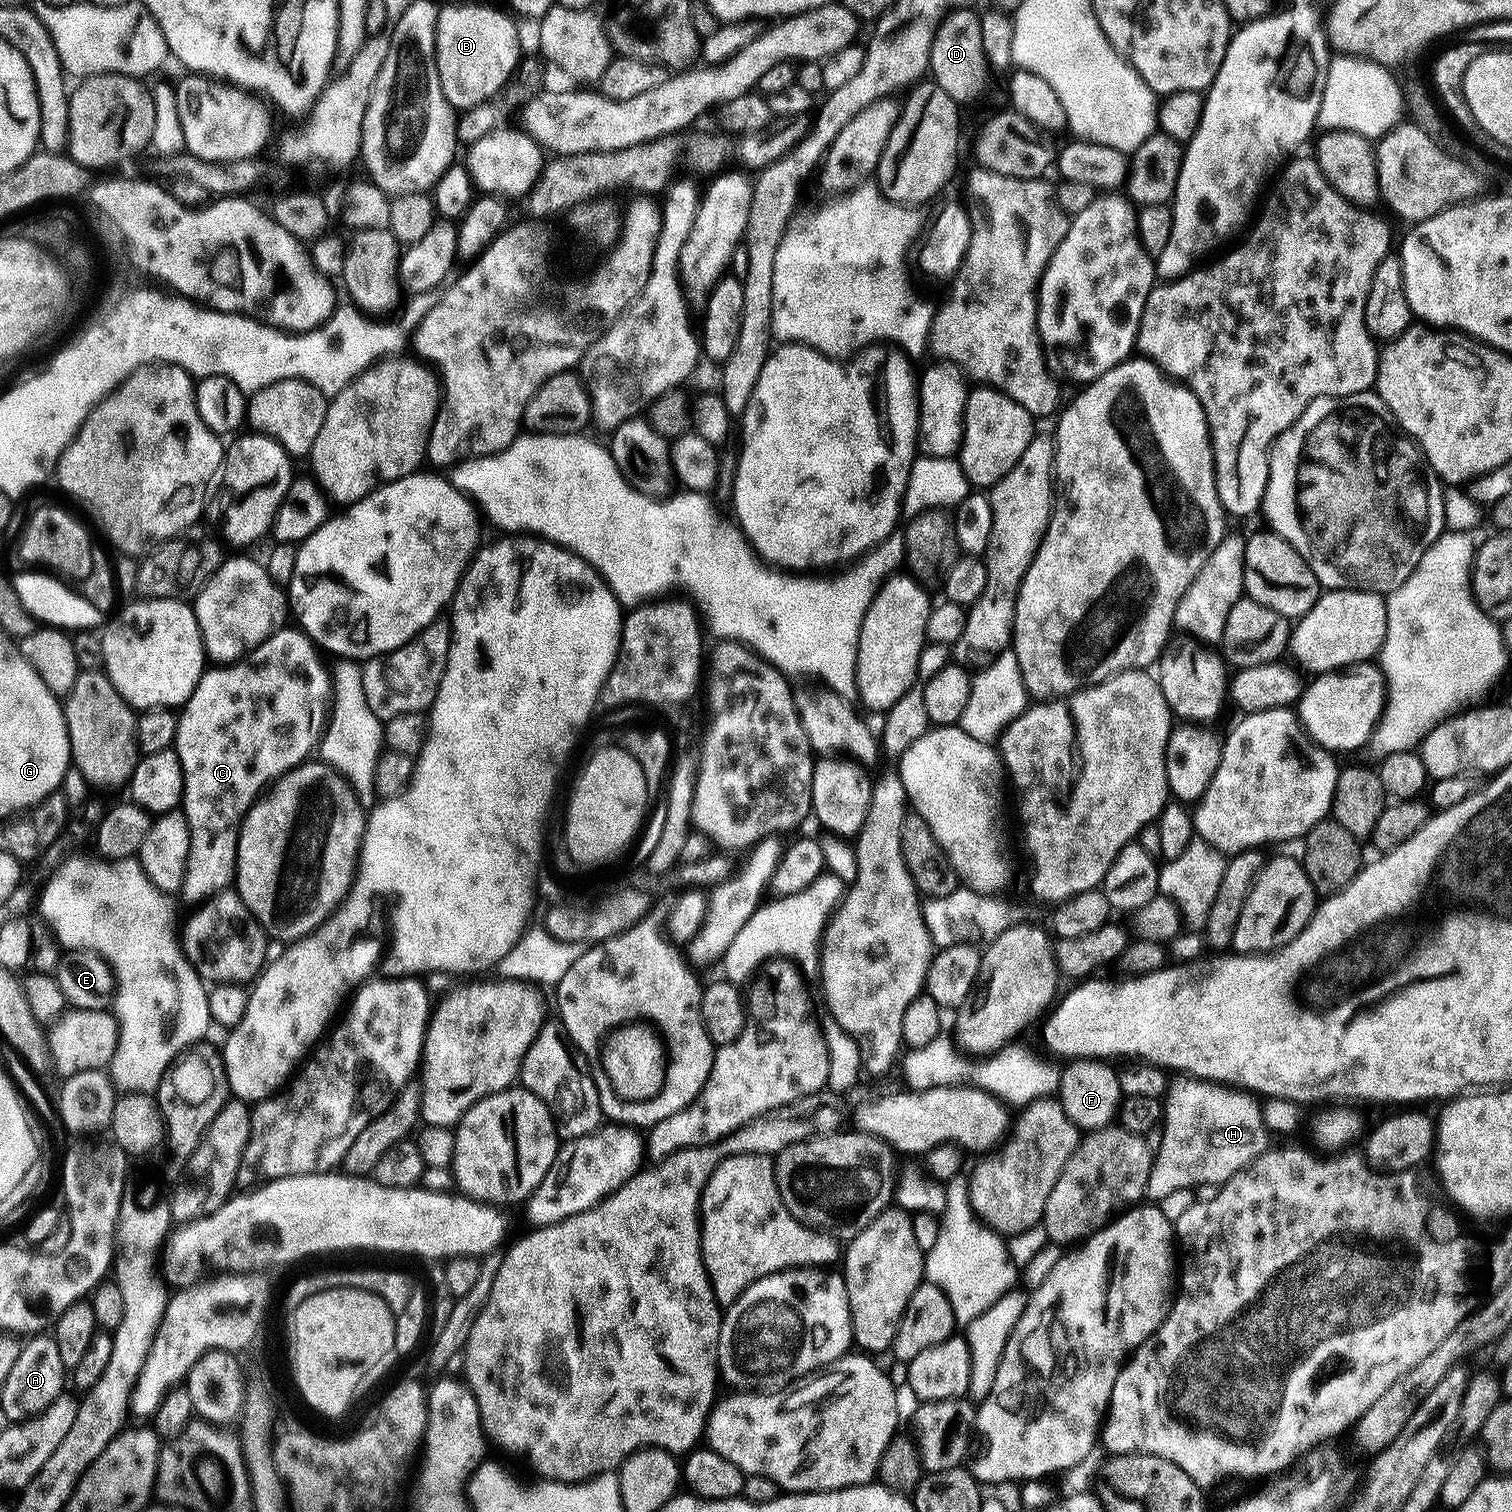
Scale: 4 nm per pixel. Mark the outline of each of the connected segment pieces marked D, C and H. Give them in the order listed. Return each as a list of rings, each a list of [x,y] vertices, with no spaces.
[[[958,8],[955,12],[949,12],[948,17],[938,26],[932,43],[931,79],[942,86],[942,90],[946,90],[950,98],[964,102],[983,94],[984,87],[988,84],[988,70],[990,71],[990,63],[982,48],[979,15],[972,8]]]
[[[281,627],[279,630],[267,636],[258,647],[252,649],[243,658],[223,666],[209,667],[200,676],[200,680],[194,686],[190,698],[179,709],[176,721],[176,742],[175,750],[178,758],[182,762],[182,774],[184,775],[184,794],[182,797],[182,811],[186,822],[190,826],[190,854],[186,862],[186,874],[179,890],[179,895],[184,896],[184,900],[191,906],[199,906],[205,900],[212,899],[218,892],[223,892],[233,883],[236,874],[236,847],[240,841],[240,825],[244,823],[245,816],[248,815],[249,808],[256,803],[258,797],[265,791],[266,785],[273,778],[279,778],[292,768],[297,768],[299,764],[305,763],[309,759],[308,751],[313,751],[318,740],[318,732],[312,729],[312,707],[319,700],[327,701],[330,696],[330,672],[320,661],[321,653],[317,647],[300,631],[297,627]]]
[[[1180,1074],[1169,1083],[1162,1100],[1162,1146],[1152,1157],[1152,1169],[1148,1179],[1147,1195],[1159,1202],[1166,1194],[1183,1188],[1199,1189],[1198,1186],[1224,1184],[1231,1176],[1238,1174],[1270,1147],[1270,1133],[1264,1125],[1262,1104],[1255,1095],[1211,1080],[1201,1080],[1195,1076]]]

